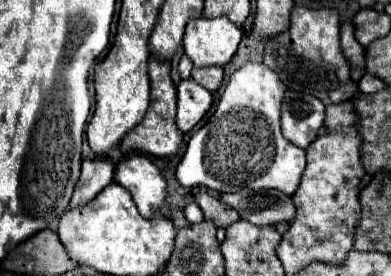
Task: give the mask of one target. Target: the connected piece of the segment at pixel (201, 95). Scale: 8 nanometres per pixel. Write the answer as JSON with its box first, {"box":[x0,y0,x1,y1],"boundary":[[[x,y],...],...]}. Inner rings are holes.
{"box":[177,80,213,132],"boundary":[[[181,80],[177,86],[177,126],[181,132],[193,130],[193,126],[211,108],[213,96],[195,80]]]}

